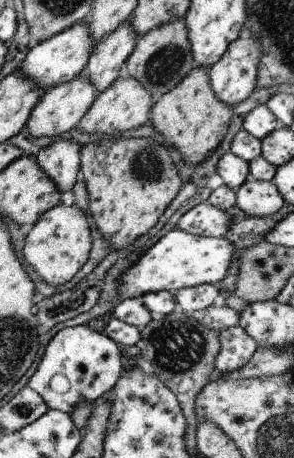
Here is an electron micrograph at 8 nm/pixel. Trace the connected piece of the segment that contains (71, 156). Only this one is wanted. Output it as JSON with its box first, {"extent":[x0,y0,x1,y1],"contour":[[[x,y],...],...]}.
{"extent":[35,139,80,194],"contour":[[[52,139],[48,147],[42,148],[35,158],[36,165],[46,174],[46,177],[56,186],[57,192],[63,194],[72,190],[80,172],[80,148],[70,140]]]}

